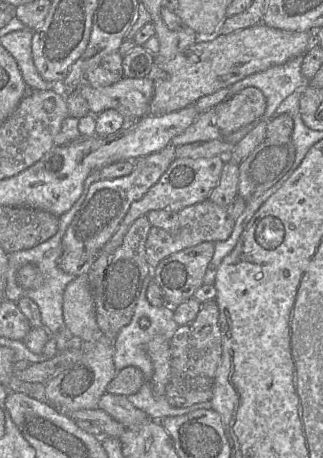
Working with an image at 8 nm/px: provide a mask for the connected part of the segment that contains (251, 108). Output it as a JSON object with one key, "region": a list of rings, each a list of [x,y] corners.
{"region":[[[245,88],[213,108],[216,126],[222,135],[230,135],[261,118],[266,107],[266,97],[260,89]]]}

